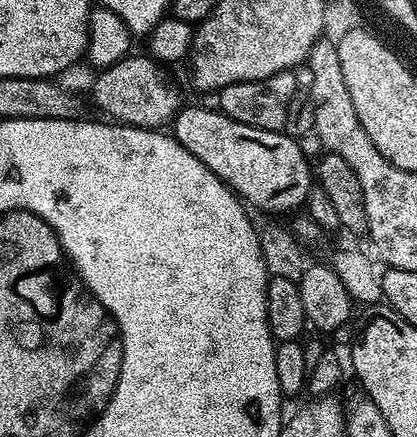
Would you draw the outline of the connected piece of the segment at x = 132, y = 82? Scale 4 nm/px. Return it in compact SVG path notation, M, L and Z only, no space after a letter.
M130 54L108 69L100 71L93 84L93 98L96 104L120 125L137 126L143 129L162 129L170 125L182 107L179 96L166 70L148 55Z

